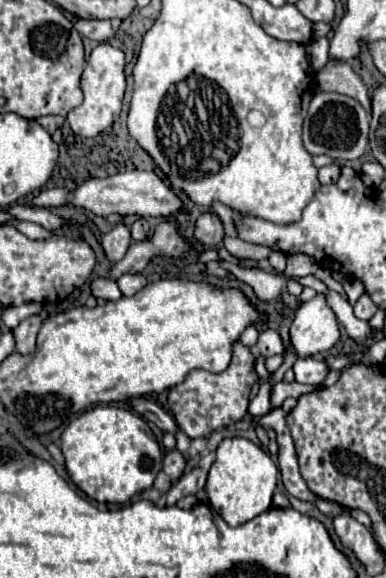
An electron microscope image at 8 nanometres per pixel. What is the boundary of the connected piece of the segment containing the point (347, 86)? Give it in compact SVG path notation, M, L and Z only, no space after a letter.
M330 59L330 63L316 73L316 89L320 91L336 91L342 95L348 95L364 105L366 111L370 111L370 95L368 87L362 83L362 79L352 71L348 61Z

